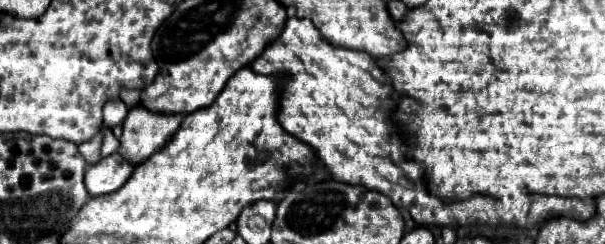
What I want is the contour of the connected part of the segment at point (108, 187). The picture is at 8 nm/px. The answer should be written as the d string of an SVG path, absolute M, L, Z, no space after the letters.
M119 152L99 160L85 172L85 186L89 196L103 196L119 190L133 174L135 166Z

